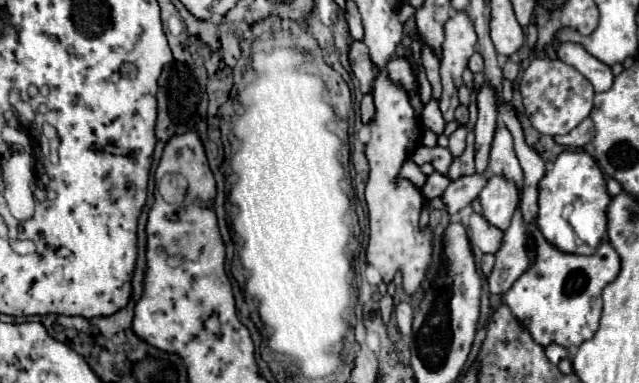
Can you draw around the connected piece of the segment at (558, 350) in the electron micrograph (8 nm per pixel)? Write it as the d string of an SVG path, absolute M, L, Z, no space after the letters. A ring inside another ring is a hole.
M549 344L549 346L545 346L545 354L547 354L547 358L549 358L553 364L559 364L561 358L569 356L569 350L563 348L563 346L559 346L559 344Z

